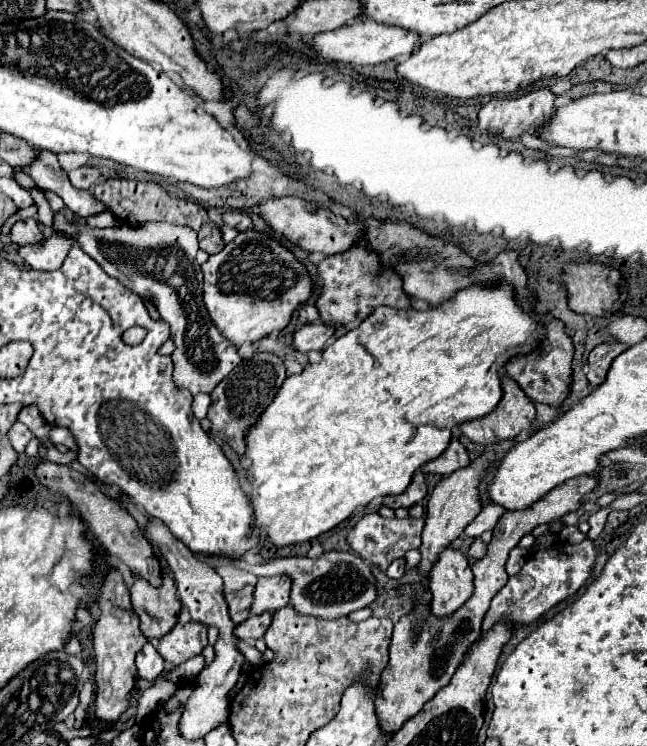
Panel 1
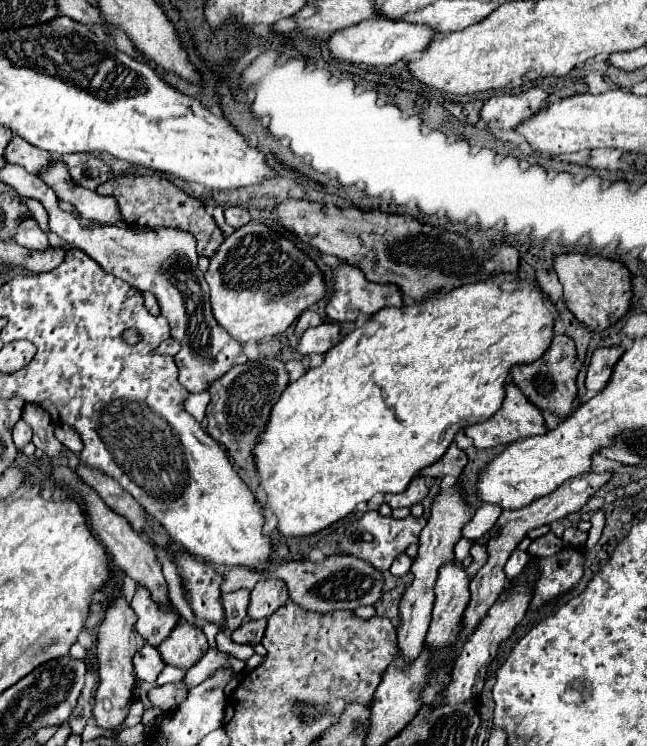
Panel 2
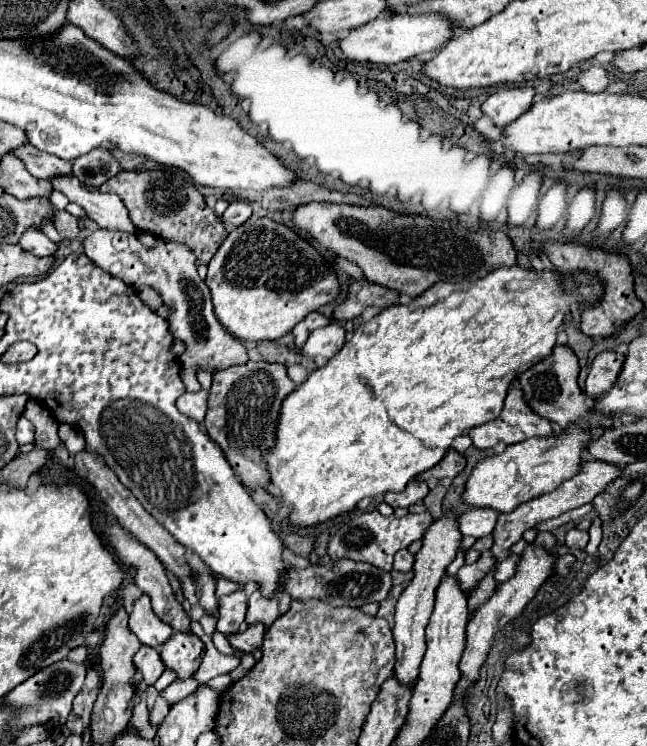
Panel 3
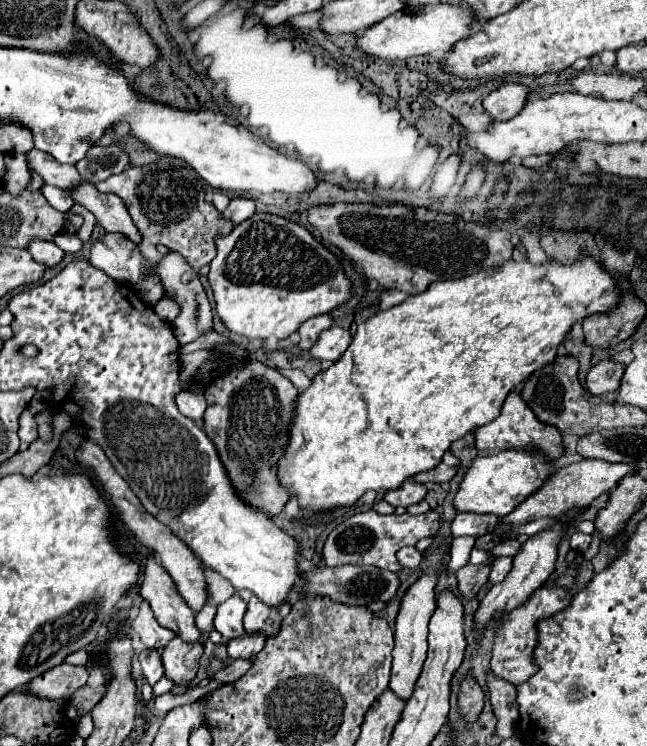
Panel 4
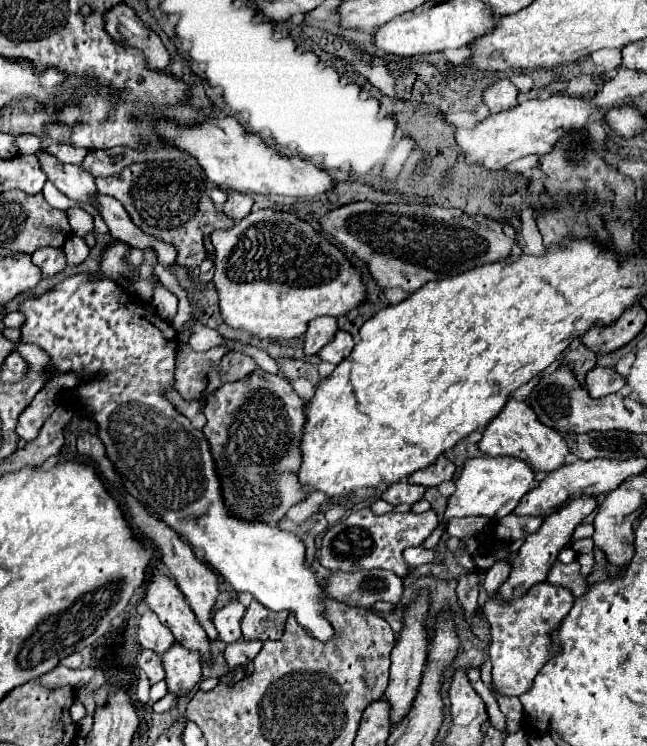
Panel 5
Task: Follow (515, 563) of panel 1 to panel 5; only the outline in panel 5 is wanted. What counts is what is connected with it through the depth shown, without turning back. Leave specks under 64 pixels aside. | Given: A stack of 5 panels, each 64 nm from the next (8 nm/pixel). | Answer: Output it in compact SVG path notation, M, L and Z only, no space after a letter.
M496 560L490 570L486 570L484 588L488 592L488 600L484 604L484 614L490 622L490 634L492 634L492 646L490 646L490 662L492 662L492 680L498 692L520 696L530 686L534 676L540 672L548 656L552 654L548 650L550 632L558 628L560 620L570 612L574 604L574 596L570 590L552 586L548 581L532 586L532 590L526 592L520 600L512 600L508 604L492 600L500 584L508 578L510 564L504 560Z

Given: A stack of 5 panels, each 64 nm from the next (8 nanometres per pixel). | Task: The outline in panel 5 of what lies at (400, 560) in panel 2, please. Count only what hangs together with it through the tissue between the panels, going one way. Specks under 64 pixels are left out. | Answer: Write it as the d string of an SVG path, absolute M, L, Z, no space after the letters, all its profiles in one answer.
M406 548L406 550L404 550L404 560L408 562L410 568L418 568L418 566L422 566L422 564L426 564L426 562L434 562L434 560L438 560L438 558L440 558L440 556L438 556L436 552L424 550L424 548Z

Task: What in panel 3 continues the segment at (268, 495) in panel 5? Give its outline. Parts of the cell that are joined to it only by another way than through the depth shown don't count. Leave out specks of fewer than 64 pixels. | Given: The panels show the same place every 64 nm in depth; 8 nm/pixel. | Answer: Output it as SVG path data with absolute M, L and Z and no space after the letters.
M246 362L244 366L232 366L212 376L212 388L206 412L206 432L220 444L226 460L232 464L236 476L248 490L254 486L268 486L268 472L260 460L258 448L270 448L274 444L274 428L282 400L294 390L294 382L286 374L284 364L276 362Z

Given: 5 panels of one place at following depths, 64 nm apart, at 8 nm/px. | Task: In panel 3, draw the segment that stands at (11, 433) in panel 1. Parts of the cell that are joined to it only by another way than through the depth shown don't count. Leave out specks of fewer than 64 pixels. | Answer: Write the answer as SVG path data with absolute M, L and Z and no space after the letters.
M24 416L18 420L16 440L18 440L18 444L20 444L20 446L22 446L22 444L28 444L28 442L32 442L32 440L34 440L34 426L32 426Z

